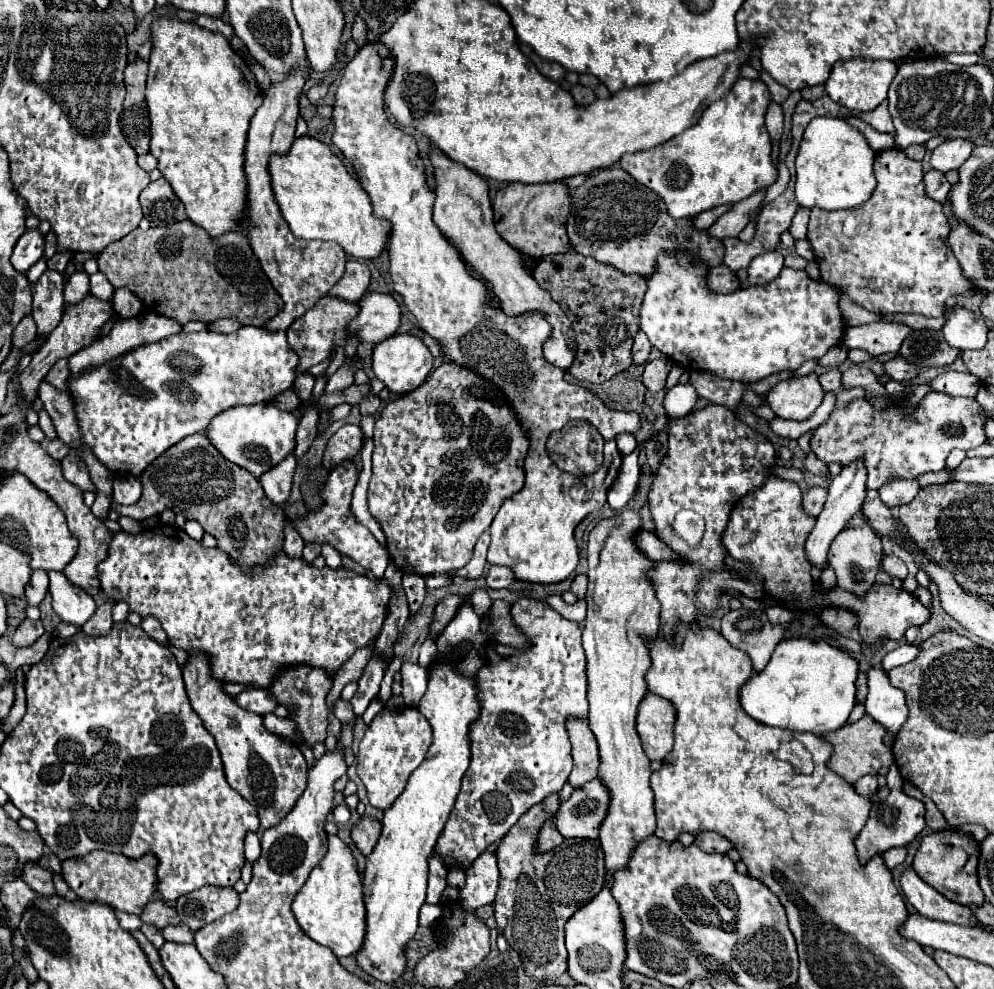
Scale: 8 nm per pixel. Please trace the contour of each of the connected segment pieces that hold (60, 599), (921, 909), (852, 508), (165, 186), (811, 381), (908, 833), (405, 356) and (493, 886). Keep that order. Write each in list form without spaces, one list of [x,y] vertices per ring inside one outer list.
[[[49,572],[49,594],[55,614],[75,626],[83,626],[97,608],[95,600],[85,590],[71,584],[63,572]]]
[[[913,866],[905,868],[899,876],[901,892],[905,898],[915,906],[915,910],[927,918],[943,920],[943,922],[953,922],[953,924],[963,924],[963,926],[977,926],[973,914],[969,908],[955,904],[947,900],[943,894],[939,894],[935,888],[931,888],[927,882],[923,882]]]
[[[851,462],[851,466],[845,466],[841,470],[841,474],[831,480],[825,508],[817,516],[817,524],[815,524],[813,532],[809,534],[809,538],[805,542],[805,554],[807,554],[807,560],[811,562],[811,566],[827,568],[827,550],[829,550],[829,544],[847,526],[847,520],[853,514],[859,514],[859,506],[863,506],[863,494],[867,492],[865,482],[867,482],[867,476],[865,476],[865,470],[863,470],[863,462]]]
[[[161,176],[157,182],[151,182],[139,196],[143,216],[151,226],[167,226],[171,222],[179,222],[185,216],[183,204],[171,190],[169,182]]]
[[[817,374],[793,376],[777,382],[765,396],[771,410],[785,420],[807,420],[823,400]]]
[[[892,764],[889,767],[889,774],[887,774],[887,784],[891,784],[891,792],[883,802],[873,804],[865,826],[861,828],[861,832],[855,838],[855,848],[857,848],[857,854],[859,854],[859,864],[861,866],[867,864],[873,856],[883,854],[885,850],[889,850],[893,846],[907,846],[925,826],[925,820],[923,820],[925,806],[919,800],[909,798],[901,792],[903,781],[897,765]]]
[[[395,334],[385,338],[373,348],[373,372],[391,392],[399,394],[413,392],[427,380],[431,368],[433,368],[433,356],[417,336]]]
[[[487,850],[485,854],[481,854],[465,874],[467,874],[467,884],[461,888],[457,898],[463,910],[475,912],[481,906],[493,904],[499,884],[499,868],[495,852]]]

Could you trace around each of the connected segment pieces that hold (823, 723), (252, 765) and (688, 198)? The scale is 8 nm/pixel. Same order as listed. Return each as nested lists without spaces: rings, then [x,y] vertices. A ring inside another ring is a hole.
[[[783,638],[769,664],[753,674],[739,690],[741,708],[761,724],[793,732],[823,736],[839,730],[855,706],[855,678],[859,664],[849,654],[825,640]]]
[[[191,652],[183,666],[183,682],[191,702],[191,708],[203,720],[203,726],[211,732],[221,752],[227,782],[247,802],[251,802],[261,818],[261,828],[271,828],[283,820],[297,798],[305,790],[307,762],[301,750],[263,726],[263,716],[251,714],[237,706],[235,698],[223,690],[223,682],[211,674],[209,656],[203,652]]]
[[[741,78],[727,98],[713,102],[701,122],[651,150],[625,154],[619,160],[639,184],[657,192],[673,218],[693,218],[721,204],[737,204],[777,182],[771,160],[771,138],[765,128],[765,112],[771,94],[759,80]]]

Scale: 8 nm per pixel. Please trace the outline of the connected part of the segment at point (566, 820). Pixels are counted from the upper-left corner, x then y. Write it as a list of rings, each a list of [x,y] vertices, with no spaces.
[[[595,778],[561,802],[555,814],[555,828],[563,838],[597,838],[605,814],[607,790]]]

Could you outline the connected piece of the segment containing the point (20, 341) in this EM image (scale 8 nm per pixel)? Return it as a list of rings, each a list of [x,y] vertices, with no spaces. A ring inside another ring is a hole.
[[[31,316],[23,318],[13,332],[13,346],[27,346],[31,340],[35,340],[35,334],[37,334],[37,328],[33,318]]]

